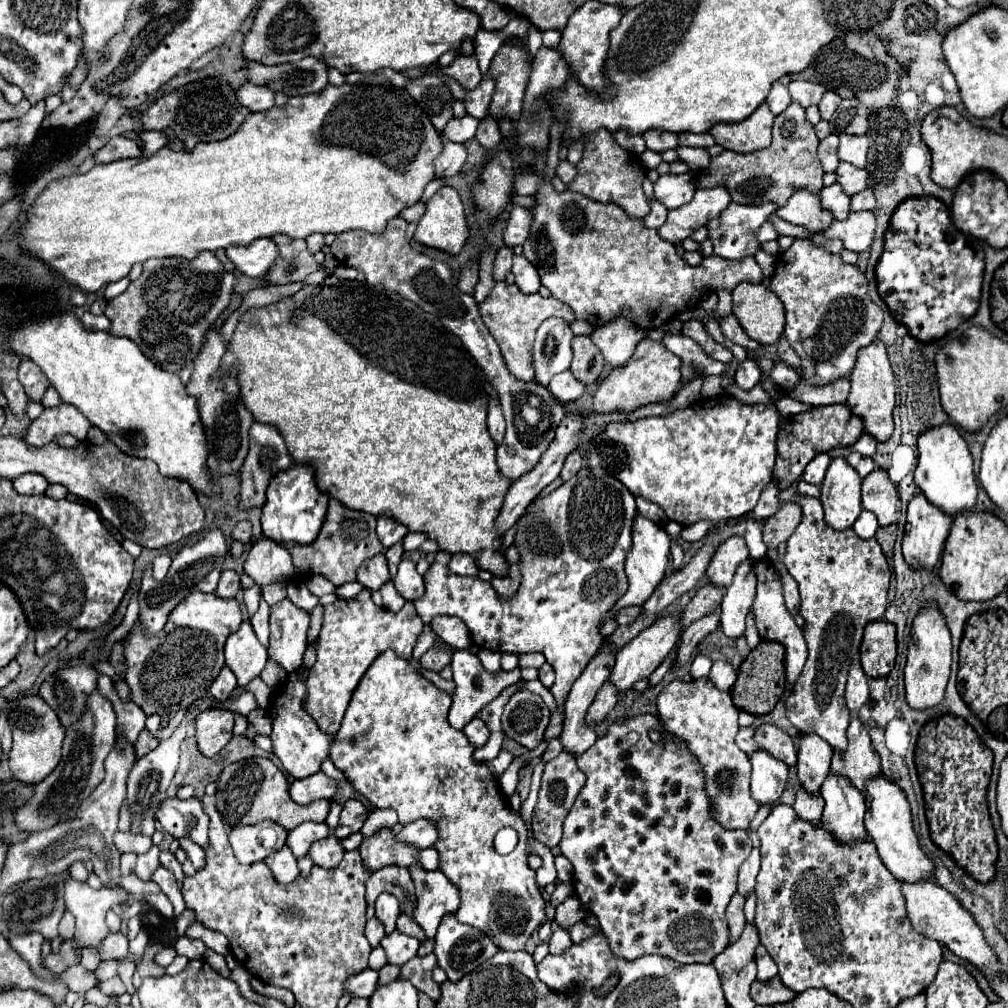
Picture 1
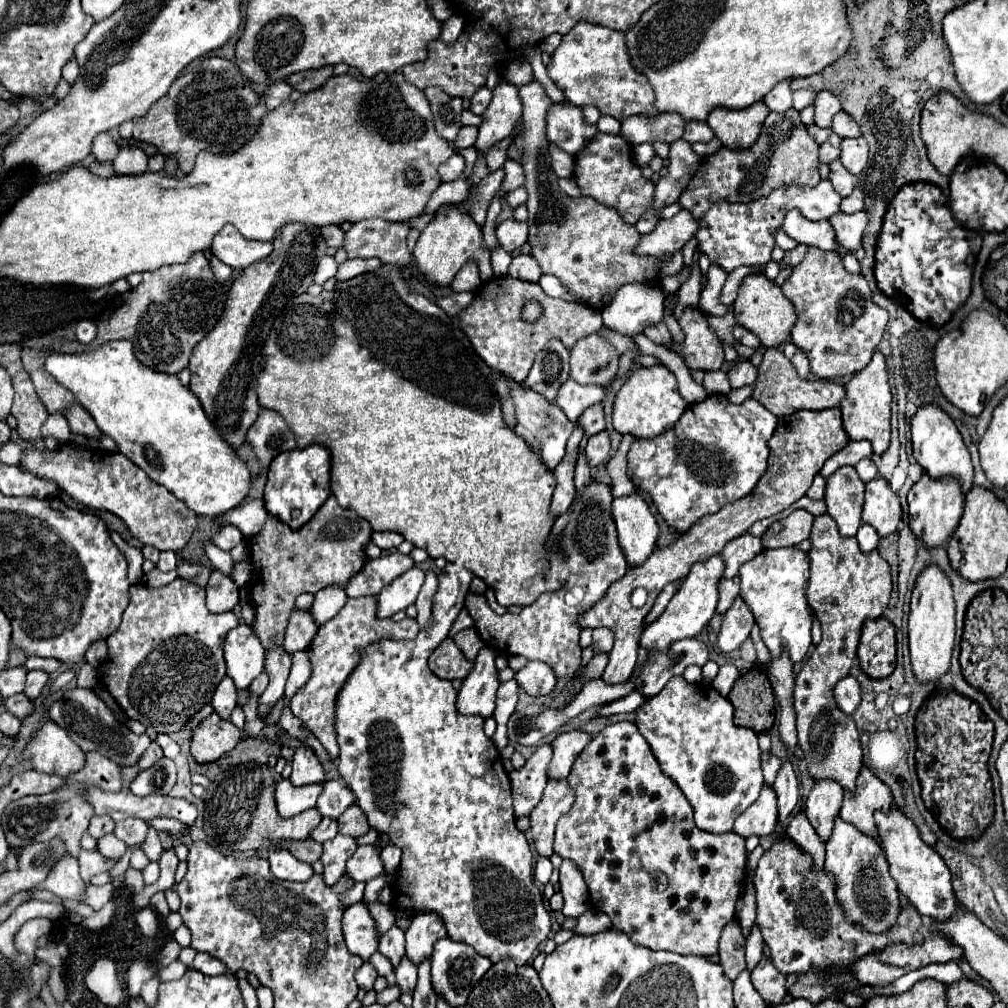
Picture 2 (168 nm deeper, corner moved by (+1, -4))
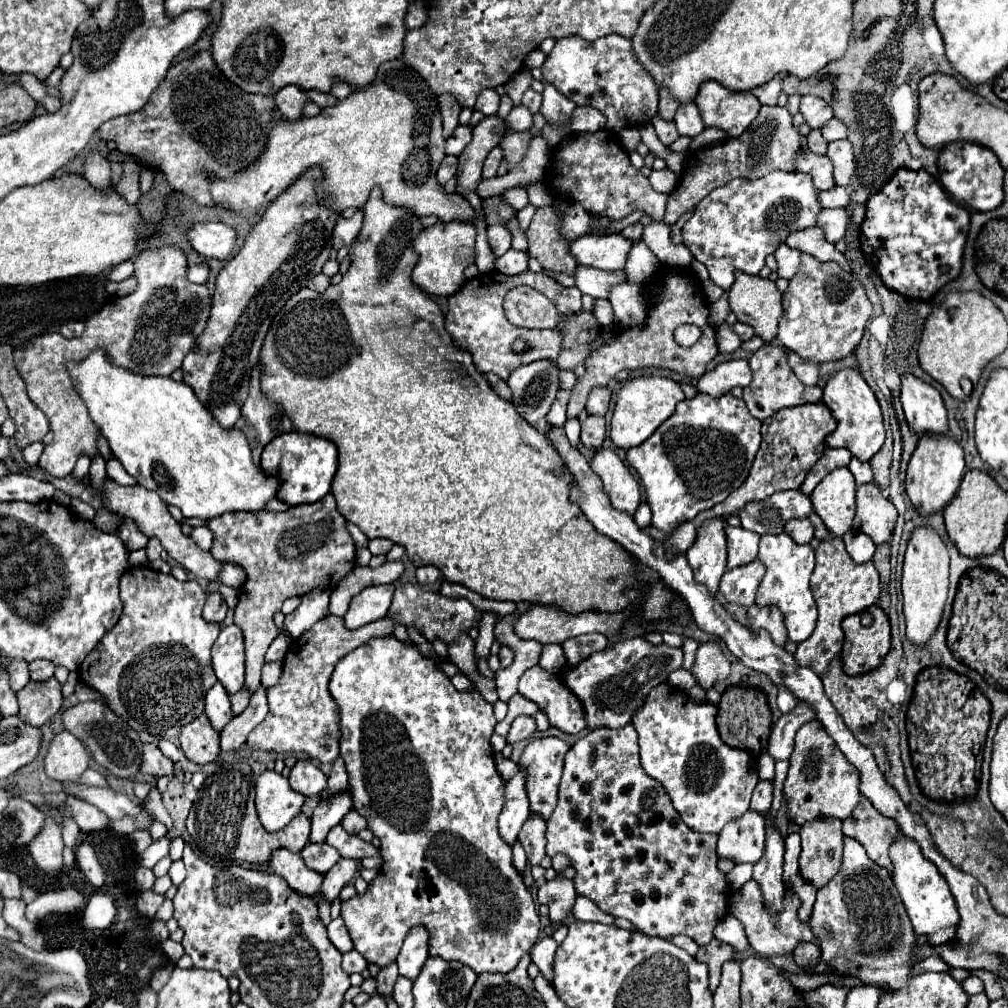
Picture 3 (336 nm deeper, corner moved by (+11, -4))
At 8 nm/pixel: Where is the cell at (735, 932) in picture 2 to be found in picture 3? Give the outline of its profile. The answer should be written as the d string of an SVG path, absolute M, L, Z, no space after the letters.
M712 939L708 945L700 947L696 953L698 961L704 961L710 967L710 991L714 993L720 981L720 973L722 973L722 965L730 959L734 959L734 949L718 939Z

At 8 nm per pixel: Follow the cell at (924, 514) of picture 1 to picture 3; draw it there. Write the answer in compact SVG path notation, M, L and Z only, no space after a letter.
M924 435L918 441L916 451L912 453L912 459L908 463L908 471L906 471L906 493L912 501L912 505L920 511L920 513L934 513L946 507L946 503L950 503L960 487L960 481L964 477L966 471L966 463L964 463L964 449L962 445L950 437L932 437L932 435Z

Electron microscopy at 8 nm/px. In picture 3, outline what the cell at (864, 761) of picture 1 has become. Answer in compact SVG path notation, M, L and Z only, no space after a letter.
M862 797L858 807L854 809L852 817L844 821L842 831L846 837L852 837L860 845L864 845L864 849L872 861L876 861L880 867L892 871L892 861L888 855L888 849L896 841L900 829L892 819L880 815L866 797Z

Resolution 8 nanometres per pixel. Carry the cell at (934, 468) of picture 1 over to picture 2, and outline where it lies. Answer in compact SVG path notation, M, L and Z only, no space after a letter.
M926 405L916 411L916 415L912 419L912 447L914 447L914 459L920 463L924 473L928 473L934 481L952 477L960 483L960 489L964 495L972 489L974 469L970 463L970 453L962 441L960 431L956 429L954 421L936 405Z

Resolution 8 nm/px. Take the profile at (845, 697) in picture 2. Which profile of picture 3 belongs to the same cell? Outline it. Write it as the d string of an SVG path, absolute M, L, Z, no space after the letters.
M800 703L800 705L796 705L794 711L782 715L776 721L776 725L772 729L772 735L770 735L770 743L768 743L768 753L772 755L774 761L790 757L792 747L794 747L794 735L796 735L796 731L806 721L812 721L812 719L814 719L814 711L810 709L810 705Z

